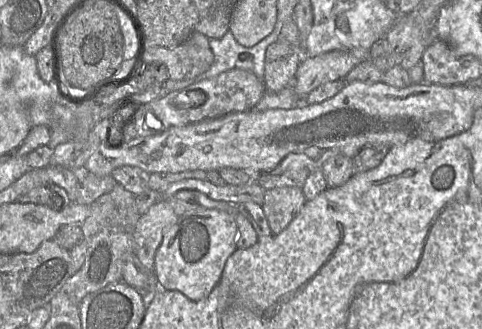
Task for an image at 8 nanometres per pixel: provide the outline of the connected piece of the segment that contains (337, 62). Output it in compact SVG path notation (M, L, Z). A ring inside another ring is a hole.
M330 51L315 57L303 57L294 79L293 88L301 101L311 91L330 81L344 80L361 59L351 52Z

